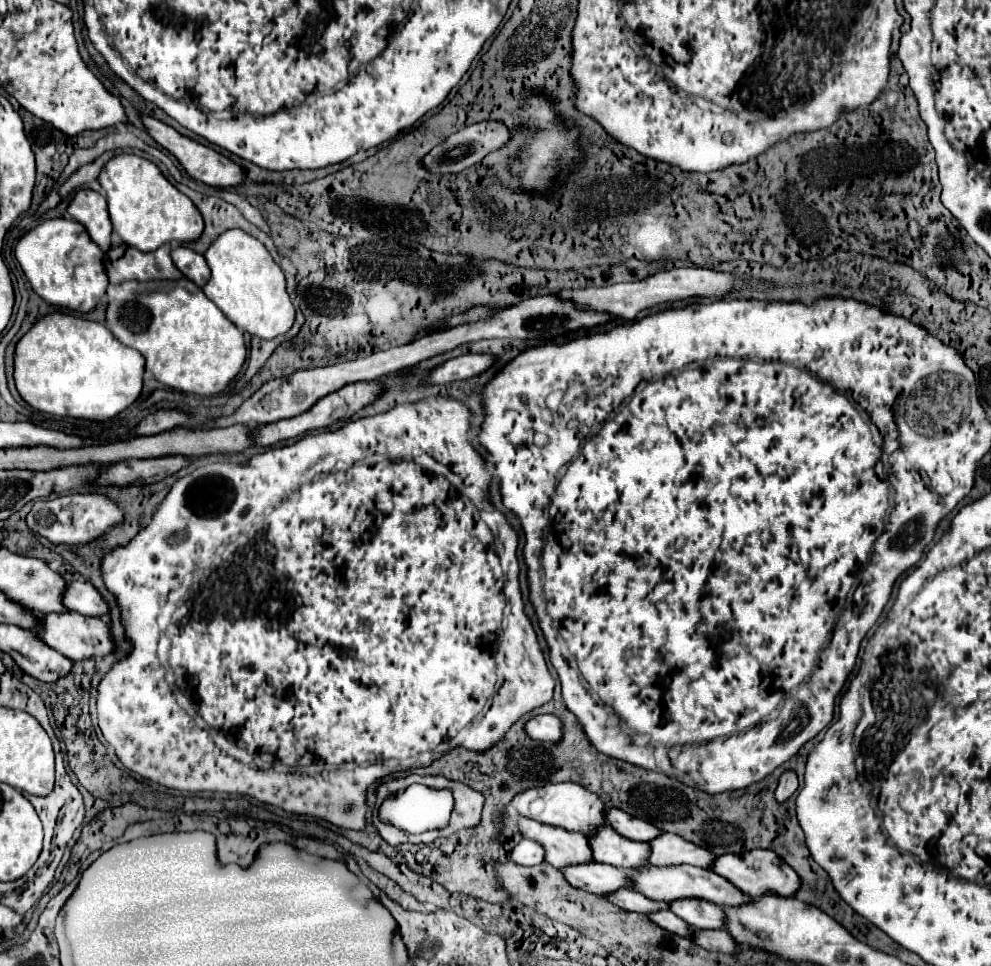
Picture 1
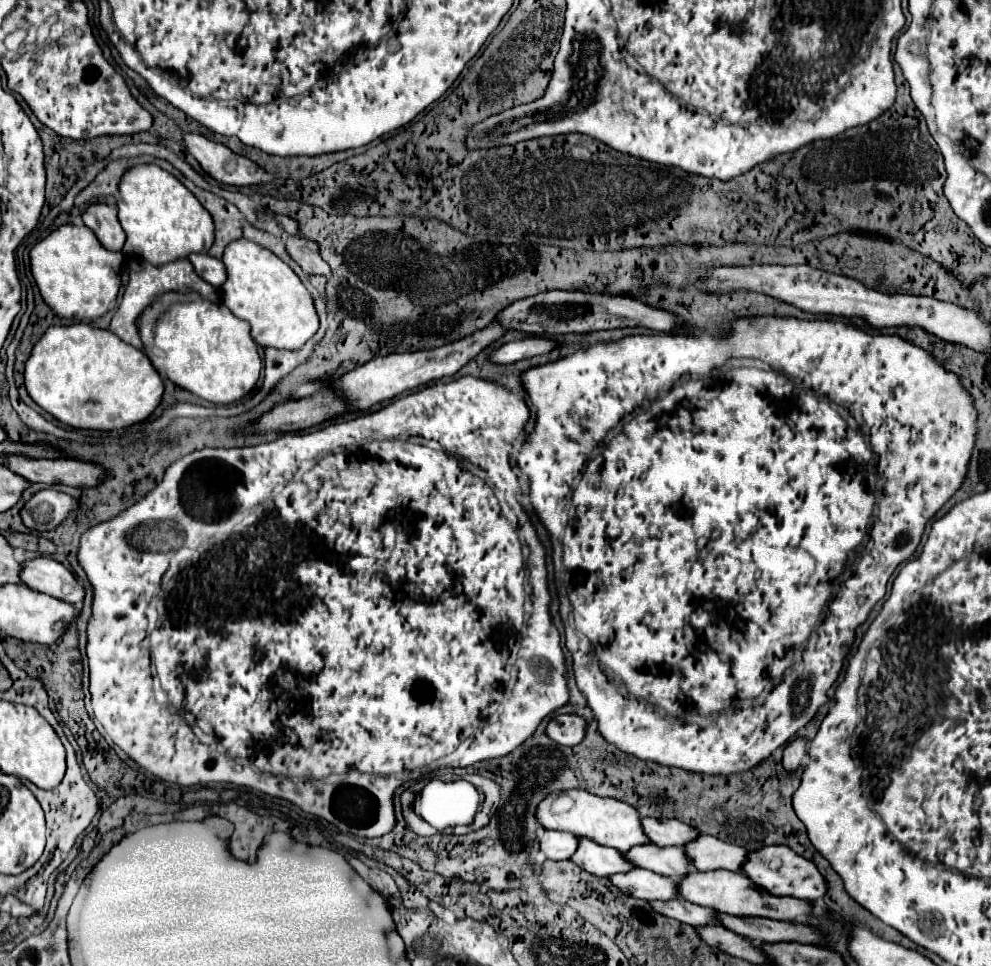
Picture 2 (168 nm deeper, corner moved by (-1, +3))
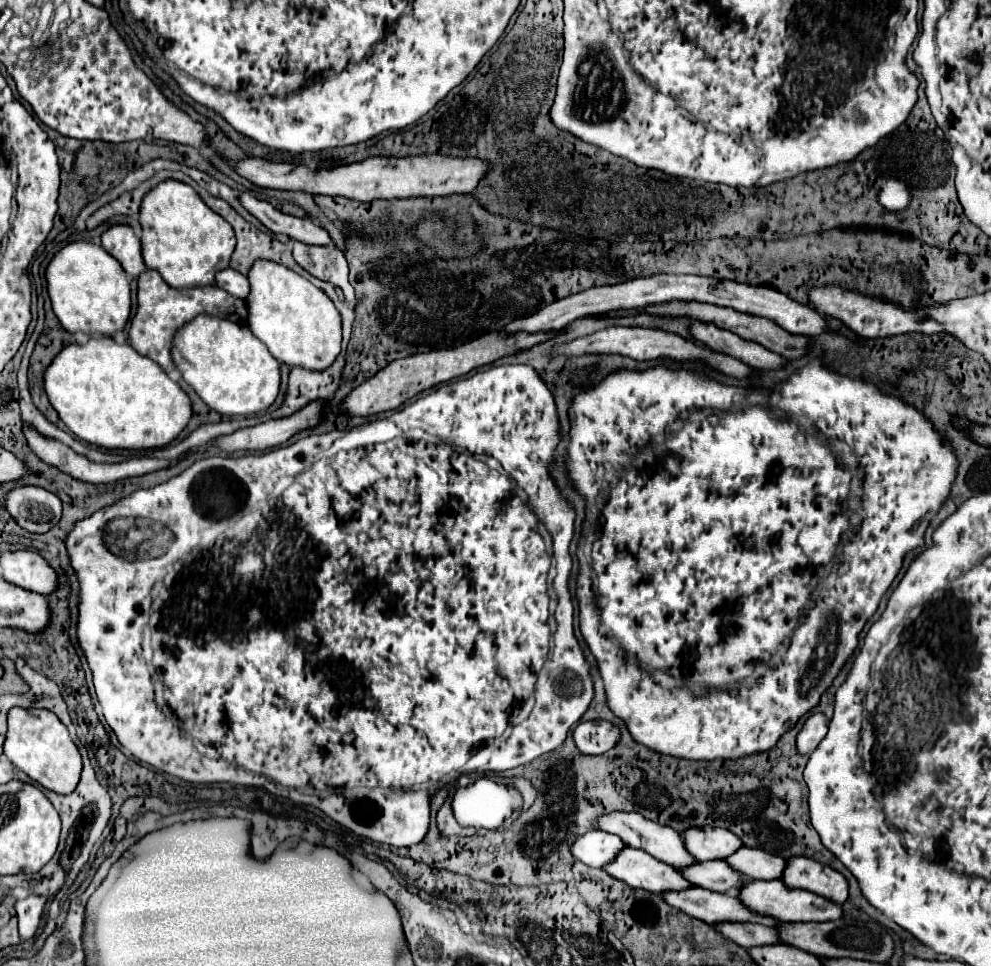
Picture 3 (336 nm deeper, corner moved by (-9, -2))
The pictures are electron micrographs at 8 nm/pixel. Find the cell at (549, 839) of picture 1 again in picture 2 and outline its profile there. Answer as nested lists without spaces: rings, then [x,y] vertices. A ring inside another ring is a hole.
[[[581,838],[579,848],[571,860],[595,876],[625,874],[635,868],[631,860],[625,860],[623,852],[617,852],[615,848],[609,846],[601,846],[589,838]]]

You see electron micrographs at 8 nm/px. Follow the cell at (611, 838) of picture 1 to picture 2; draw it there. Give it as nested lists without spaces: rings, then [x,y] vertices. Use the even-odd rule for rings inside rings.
[[[645,844],[639,848],[631,848],[625,856],[639,868],[647,868],[661,876],[669,876],[681,880],[693,870],[693,862],[685,856],[685,848],[661,848],[655,844]]]

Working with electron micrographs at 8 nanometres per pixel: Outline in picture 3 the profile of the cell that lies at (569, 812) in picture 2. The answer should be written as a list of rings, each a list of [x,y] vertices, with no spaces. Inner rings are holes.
[[[613,811],[609,815],[601,815],[597,819],[597,829],[605,831],[605,833],[613,833],[617,837],[621,837],[621,841],[627,845],[627,847],[633,847],[633,849],[641,849],[641,851],[647,851],[649,855],[653,855],[655,859],[667,863],[667,865],[673,865],[673,867],[685,867],[685,865],[691,865],[695,863],[693,857],[689,857],[689,853],[685,851],[685,845],[681,841],[681,833],[671,829],[671,827],[665,827],[665,825],[659,825],[655,821],[649,821],[647,817],[643,817],[641,813],[623,813],[623,811]]]

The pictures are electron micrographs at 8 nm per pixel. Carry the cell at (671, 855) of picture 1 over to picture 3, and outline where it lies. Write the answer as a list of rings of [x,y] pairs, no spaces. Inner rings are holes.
[[[739,847],[725,861],[745,879],[763,879],[763,881],[779,879],[781,869],[785,867],[785,859],[765,853],[761,849],[749,849],[749,847]]]

